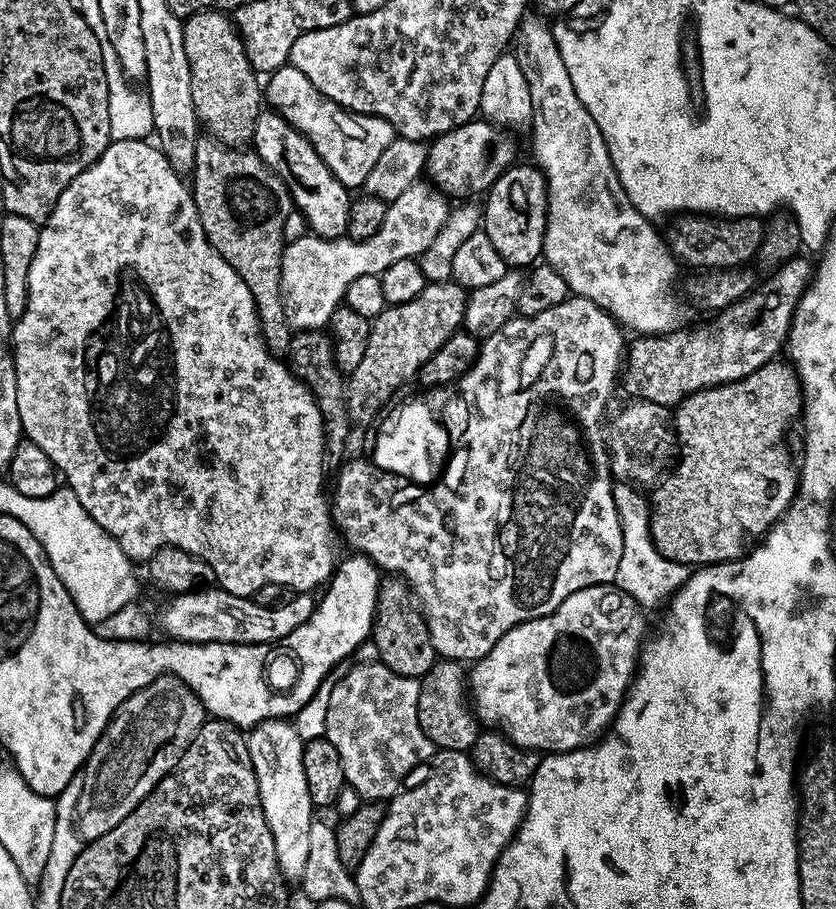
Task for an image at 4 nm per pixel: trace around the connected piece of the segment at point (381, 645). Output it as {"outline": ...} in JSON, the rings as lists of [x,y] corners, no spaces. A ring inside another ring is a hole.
{"outline":[[[388,574],[381,579],[370,640],[380,655],[379,663],[394,670],[394,674],[422,678],[437,664],[438,657],[434,642],[430,642],[430,630],[428,621],[424,619],[424,610],[420,607],[415,592],[402,576]]]}

